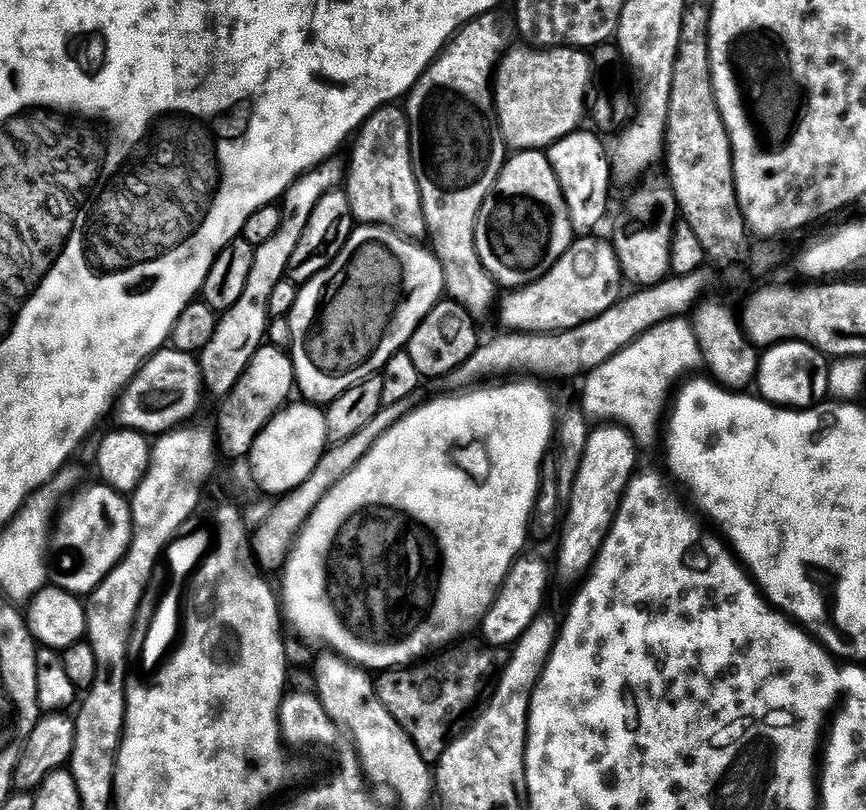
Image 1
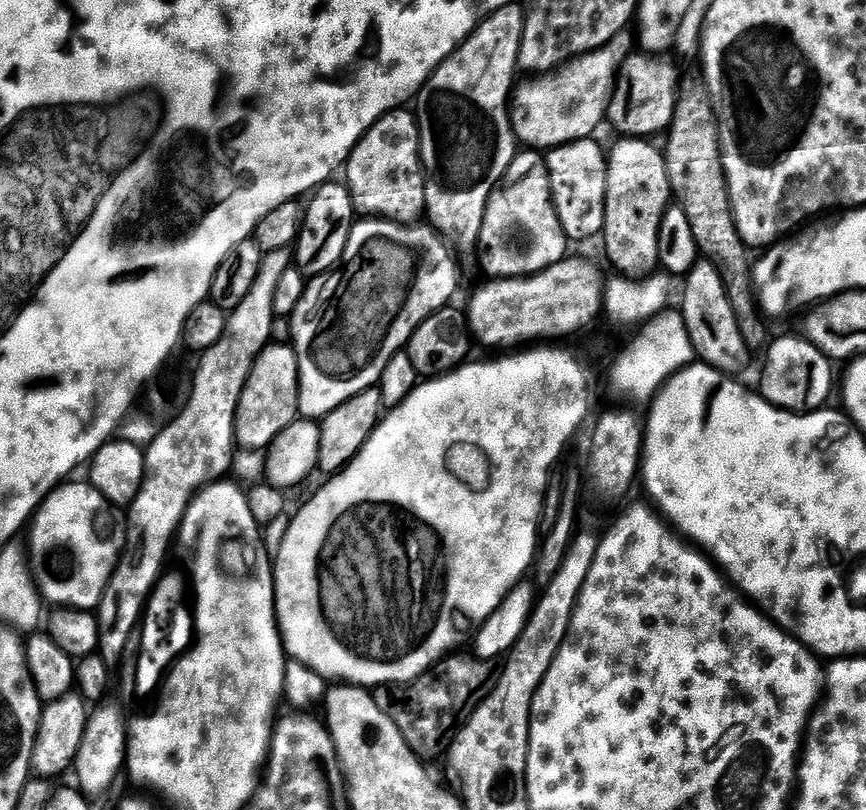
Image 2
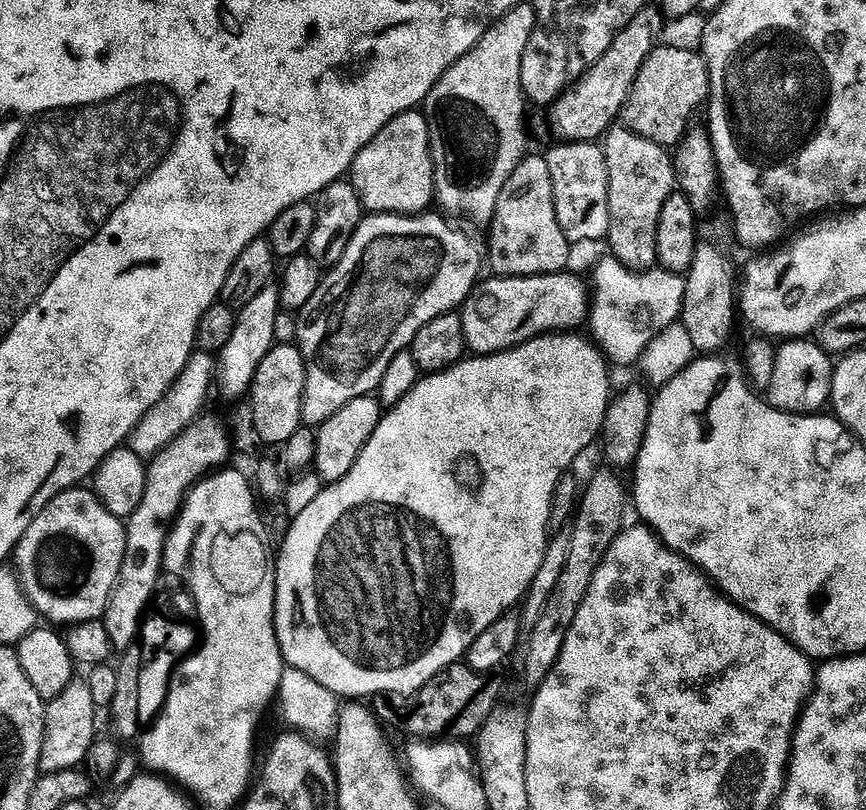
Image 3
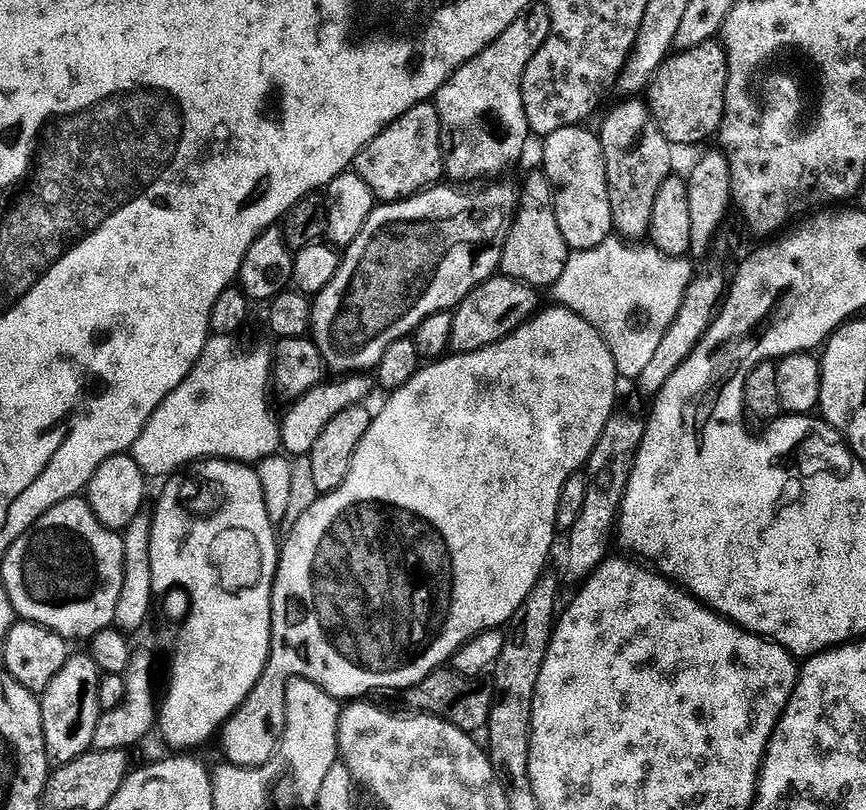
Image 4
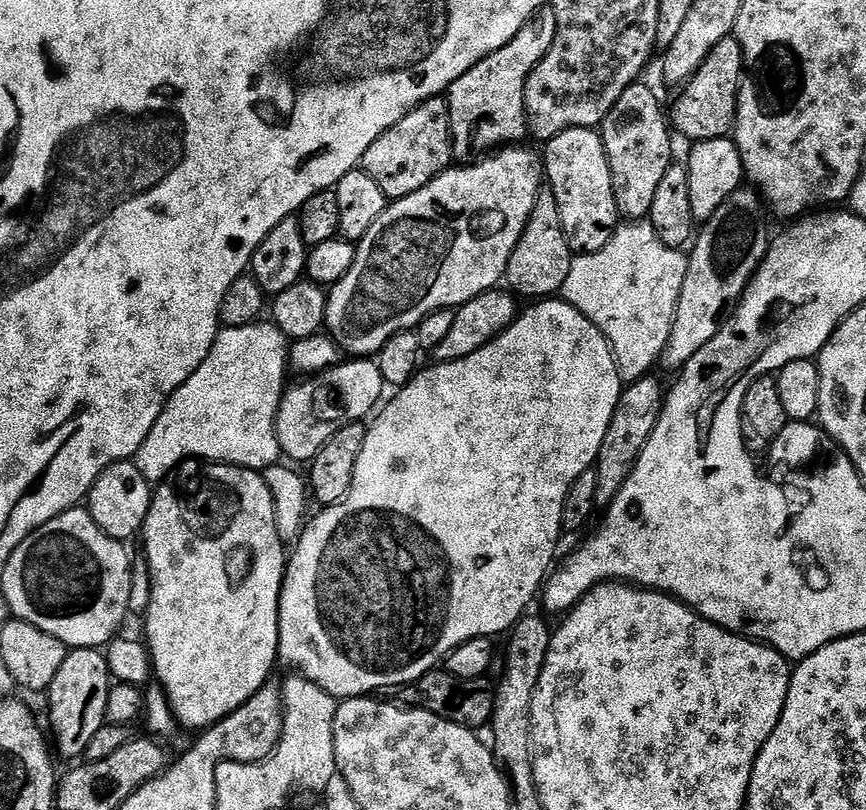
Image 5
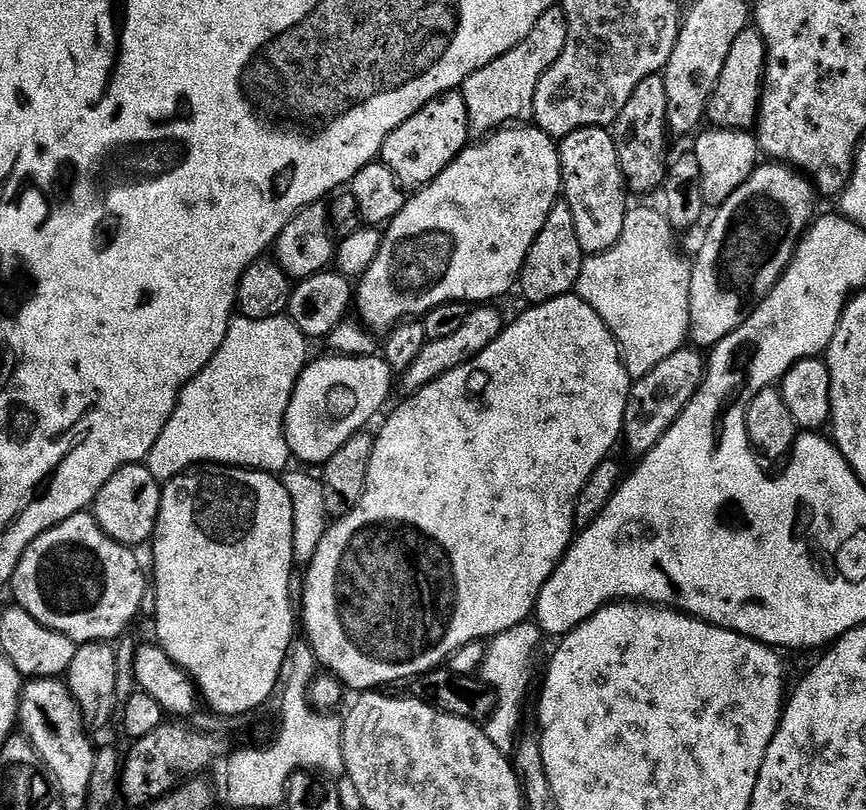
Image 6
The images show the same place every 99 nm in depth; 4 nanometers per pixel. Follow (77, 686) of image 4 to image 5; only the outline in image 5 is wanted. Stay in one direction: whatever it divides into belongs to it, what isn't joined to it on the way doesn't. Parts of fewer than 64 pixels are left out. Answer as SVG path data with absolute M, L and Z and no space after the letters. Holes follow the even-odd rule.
M74 648L62 662L54 682L46 690L48 696L48 720L56 735L54 748L66 759L75 761L87 753L90 742L98 730L106 725L106 698L110 687L107 655L98 648Z

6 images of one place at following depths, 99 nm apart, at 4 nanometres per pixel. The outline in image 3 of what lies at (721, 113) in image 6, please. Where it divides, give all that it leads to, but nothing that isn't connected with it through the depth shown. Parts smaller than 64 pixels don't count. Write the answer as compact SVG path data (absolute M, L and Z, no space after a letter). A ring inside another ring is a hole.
M658 46L642 62L642 70L634 78L634 86L624 103L623 127L665 150L675 149L688 136L696 111L705 107L710 86L708 61L699 51Z

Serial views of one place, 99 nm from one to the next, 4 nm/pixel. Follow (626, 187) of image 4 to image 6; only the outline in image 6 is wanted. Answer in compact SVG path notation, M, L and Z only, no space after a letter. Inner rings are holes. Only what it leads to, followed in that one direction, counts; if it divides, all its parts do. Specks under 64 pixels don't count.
M660 82L643 83L636 87L636 92L626 102L622 114L616 119L614 136L616 153L620 156L620 169L629 189L636 192L652 192L661 187L668 175L669 157L664 157L664 132L668 103L664 94L664 85Z

